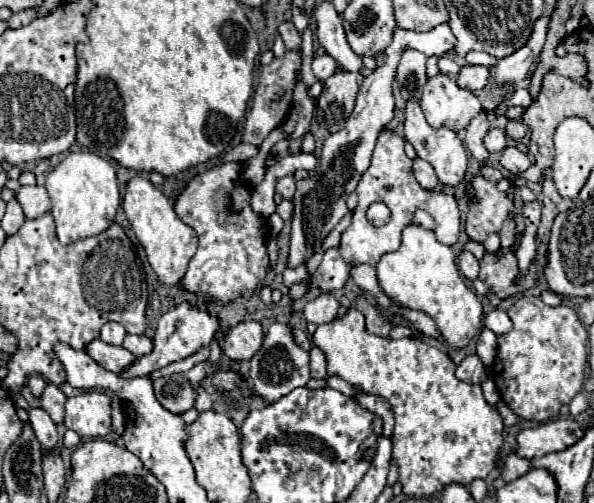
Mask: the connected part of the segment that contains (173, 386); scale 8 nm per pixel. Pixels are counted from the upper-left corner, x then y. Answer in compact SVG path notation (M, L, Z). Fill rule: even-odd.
M184 373L156 379L154 393L156 393L156 399L160 401L160 405L172 413L184 413L184 411L192 409L196 395L198 395Z

